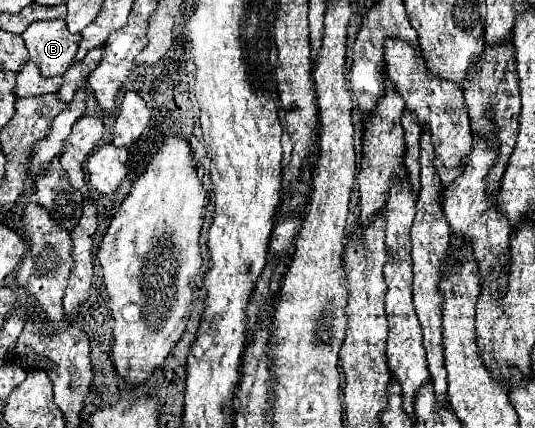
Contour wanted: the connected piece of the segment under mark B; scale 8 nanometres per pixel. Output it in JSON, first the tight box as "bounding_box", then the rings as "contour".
{"bounding_box":[22,20,80,78],"contour":[[[38,20],[30,28],[24,30],[22,38],[30,52],[30,60],[36,62],[36,66],[40,68],[40,74],[44,78],[62,76],[68,70],[68,66],[74,62],[78,42],[80,42],[80,34],[70,34],[64,20]]]}

